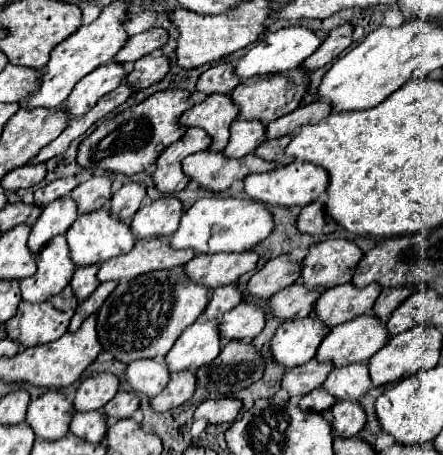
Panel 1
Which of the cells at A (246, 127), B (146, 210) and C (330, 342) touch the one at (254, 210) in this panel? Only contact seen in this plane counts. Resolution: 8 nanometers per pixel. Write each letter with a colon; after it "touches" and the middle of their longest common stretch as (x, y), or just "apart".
A: apart
B: touches (178, 224)
C: apart

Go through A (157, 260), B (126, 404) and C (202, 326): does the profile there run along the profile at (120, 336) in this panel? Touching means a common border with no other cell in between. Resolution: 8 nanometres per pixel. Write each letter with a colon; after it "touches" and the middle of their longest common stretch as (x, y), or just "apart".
A: touches (150, 272)
B: apart
C: touches (180, 336)

